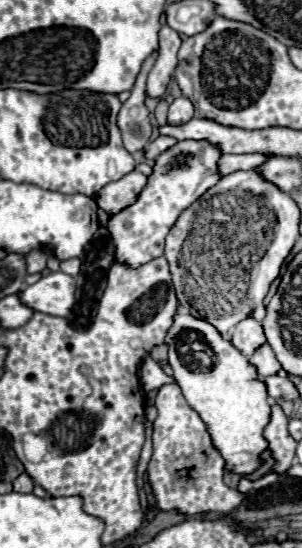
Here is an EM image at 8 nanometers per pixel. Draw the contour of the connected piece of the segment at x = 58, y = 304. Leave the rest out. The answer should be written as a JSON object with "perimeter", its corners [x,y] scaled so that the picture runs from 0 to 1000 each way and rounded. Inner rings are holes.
{"perimeter":[[[172,496],[139,504],[119,518],[66,533],[66,544],[113,569],[146,569],[166,577],[232,577],[252,551],[252,515],[212,496]]]}

